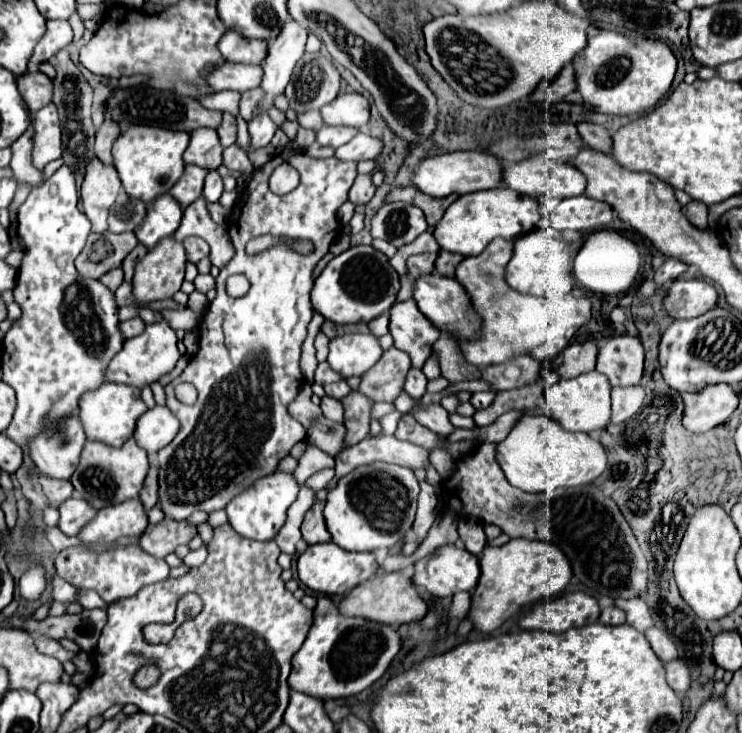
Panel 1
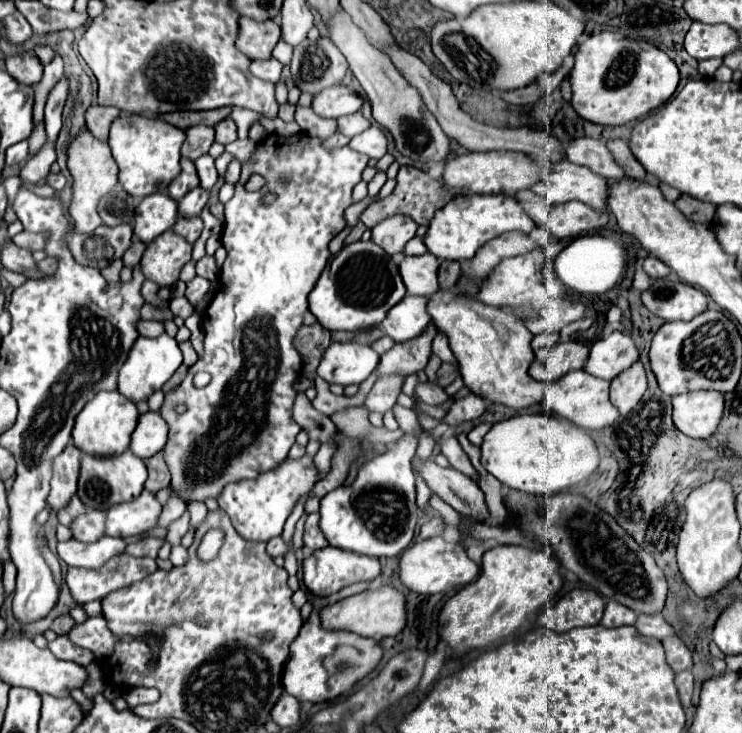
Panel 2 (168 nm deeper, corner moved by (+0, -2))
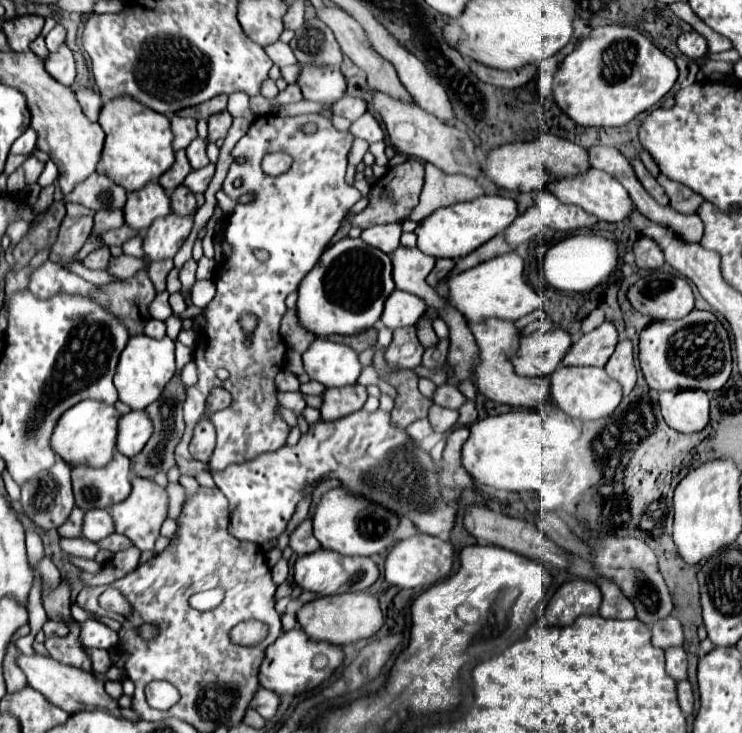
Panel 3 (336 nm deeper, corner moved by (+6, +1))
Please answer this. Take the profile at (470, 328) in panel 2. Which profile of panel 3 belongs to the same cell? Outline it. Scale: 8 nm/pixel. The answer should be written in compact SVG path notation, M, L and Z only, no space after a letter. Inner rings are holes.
M487 318L483 322L469 322L467 326L471 334L475 336L479 354L477 362L473 364L473 378L475 388L489 400L509 406L525 406L525 408L537 408L541 402L549 398L549 380L547 378L525 378L515 374L513 364L509 362L511 354L517 350L519 344L519 330L511 320L499 320L499 318Z

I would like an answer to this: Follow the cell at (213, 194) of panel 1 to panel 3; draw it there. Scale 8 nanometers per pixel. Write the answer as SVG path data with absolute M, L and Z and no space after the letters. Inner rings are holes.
M195 138L195 140L187 146L187 158L189 158L189 164L191 164L193 170L199 170L199 168L203 168L203 166L209 164L209 158L207 158L207 154L205 154L205 144L207 144L205 140Z

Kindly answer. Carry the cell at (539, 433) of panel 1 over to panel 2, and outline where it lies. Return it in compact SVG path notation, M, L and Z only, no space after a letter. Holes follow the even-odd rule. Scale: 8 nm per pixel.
M517 415L487 431L481 443L481 465L505 487L551 497L591 475L599 455L589 433L559 415Z

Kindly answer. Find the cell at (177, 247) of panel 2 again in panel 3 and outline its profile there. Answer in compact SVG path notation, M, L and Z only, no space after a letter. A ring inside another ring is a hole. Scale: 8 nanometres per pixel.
M167 214L161 220L155 220L151 228L147 228L143 238L145 258L151 262L173 258L183 246L193 226L193 216L175 216Z

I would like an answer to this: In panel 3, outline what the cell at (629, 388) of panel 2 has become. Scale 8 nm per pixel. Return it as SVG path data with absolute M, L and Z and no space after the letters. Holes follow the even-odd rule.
M621 340L615 354L609 358L605 370L607 370L607 376L611 376L611 380L621 384L623 396L627 396L635 388L637 370L633 364L633 346L629 340Z

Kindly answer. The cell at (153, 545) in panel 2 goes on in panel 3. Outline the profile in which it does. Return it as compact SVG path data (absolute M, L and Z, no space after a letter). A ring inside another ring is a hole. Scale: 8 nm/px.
M111 534L111 536L107 536L105 540L101 540L99 546L101 546L101 548L107 548L107 550L111 550L111 552L119 552L119 550L131 548L133 544L131 544L131 540L127 540L127 536L123 536L123 534Z

